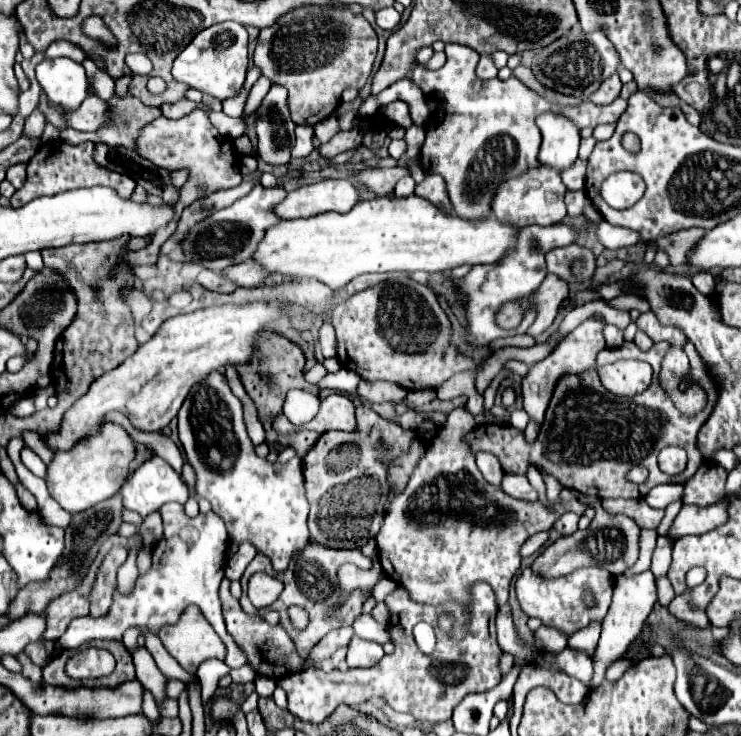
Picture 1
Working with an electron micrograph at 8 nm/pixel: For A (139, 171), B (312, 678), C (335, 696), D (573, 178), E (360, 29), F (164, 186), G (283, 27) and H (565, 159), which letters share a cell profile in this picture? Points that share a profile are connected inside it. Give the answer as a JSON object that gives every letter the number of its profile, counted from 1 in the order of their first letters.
{"A":1,"B":2,"C":2,"D":3,"E":4,"F":1,"G":4,"H":5}

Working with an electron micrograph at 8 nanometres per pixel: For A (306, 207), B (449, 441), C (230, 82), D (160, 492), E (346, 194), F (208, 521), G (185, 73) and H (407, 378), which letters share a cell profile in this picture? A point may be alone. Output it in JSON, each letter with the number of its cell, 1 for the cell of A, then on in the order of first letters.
{"A":1,"B":2,"C":3,"D":4,"E":1,"F":5,"G":3,"H":6}

